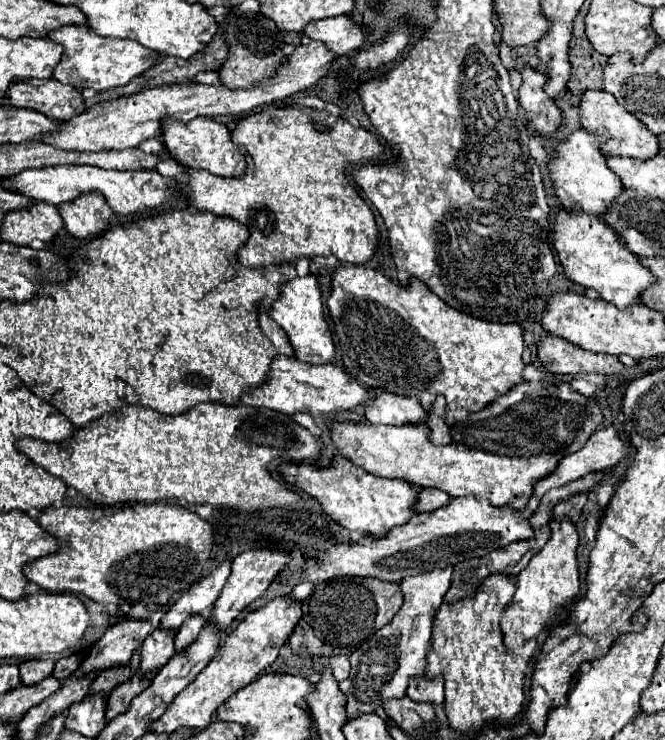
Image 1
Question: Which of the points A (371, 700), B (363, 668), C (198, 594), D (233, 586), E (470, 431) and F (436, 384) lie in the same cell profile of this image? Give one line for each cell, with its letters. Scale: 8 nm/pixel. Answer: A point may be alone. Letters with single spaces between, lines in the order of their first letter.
A B
C
D
E
F

